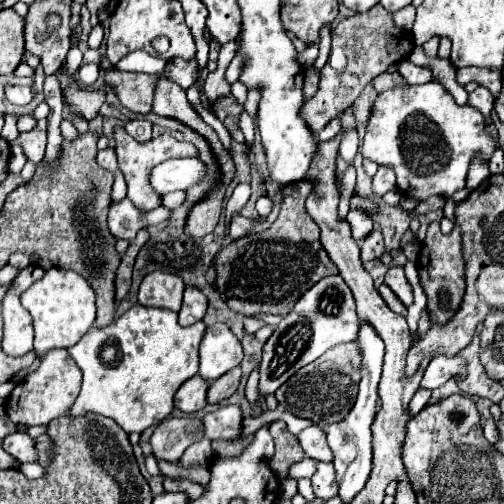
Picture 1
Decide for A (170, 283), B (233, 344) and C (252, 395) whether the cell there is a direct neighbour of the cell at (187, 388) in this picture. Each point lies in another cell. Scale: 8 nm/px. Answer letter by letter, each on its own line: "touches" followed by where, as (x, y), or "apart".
A: apart
B: touches (203, 378)
C: apart

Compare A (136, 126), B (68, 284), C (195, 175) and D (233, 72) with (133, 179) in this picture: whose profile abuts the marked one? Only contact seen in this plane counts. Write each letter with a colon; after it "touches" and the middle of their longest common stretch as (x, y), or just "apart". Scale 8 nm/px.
A: touches (133, 137)
B: apart
C: touches (160, 163)
D: apart

